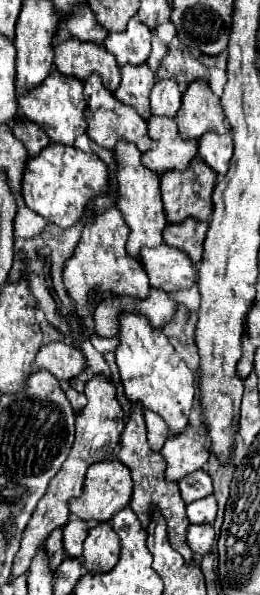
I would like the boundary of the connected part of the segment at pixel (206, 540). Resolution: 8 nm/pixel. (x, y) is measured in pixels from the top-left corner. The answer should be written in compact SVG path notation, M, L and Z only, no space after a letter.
M189 525L187 545L193 549L195 555L211 553L213 543L215 543L215 531L211 525Z

